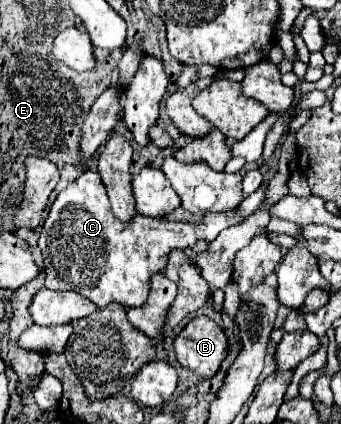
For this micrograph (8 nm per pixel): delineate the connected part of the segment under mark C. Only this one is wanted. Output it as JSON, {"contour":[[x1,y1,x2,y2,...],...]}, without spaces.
{"contour":[[96,169,84,171,56,197,40,233,38,247,44,257,46,285,78,285,72,289,84,293,84,297,100,309,110,303,140,307,148,299,150,277,166,269,168,253,172,249,192,249,196,241,212,241,222,229,242,223,262,203,264,187,266,185,248,195,236,211,216,213,210,217,210,227,206,219,202,223,184,223,142,215,136,215,128,225,124,225,112,215,100,173]]}

